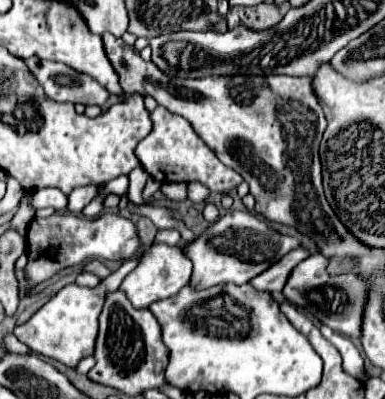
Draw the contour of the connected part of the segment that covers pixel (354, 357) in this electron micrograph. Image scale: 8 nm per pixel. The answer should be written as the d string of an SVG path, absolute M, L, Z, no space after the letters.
M321 326L321 334L341 352L341 356L343 356L343 368L345 368L349 374L353 374L355 378L363 380L363 358L361 358L361 354L359 354L357 346L355 346L347 336L337 334L337 332L333 332L333 330L327 328L327 326Z

